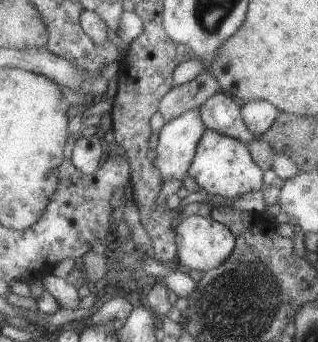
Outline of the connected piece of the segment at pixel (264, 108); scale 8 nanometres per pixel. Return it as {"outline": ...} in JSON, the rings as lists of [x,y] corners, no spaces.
{"outline":[[[247,101],[240,102],[240,115],[244,127],[259,137],[262,132],[265,132],[275,122],[280,110],[275,108],[273,104],[267,101]]]}

